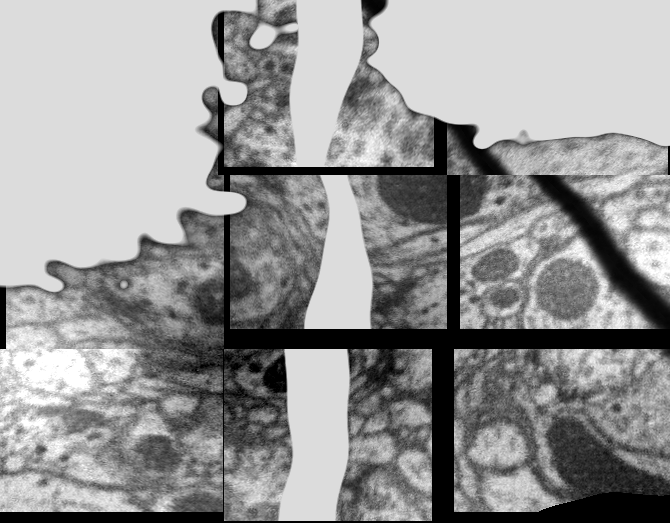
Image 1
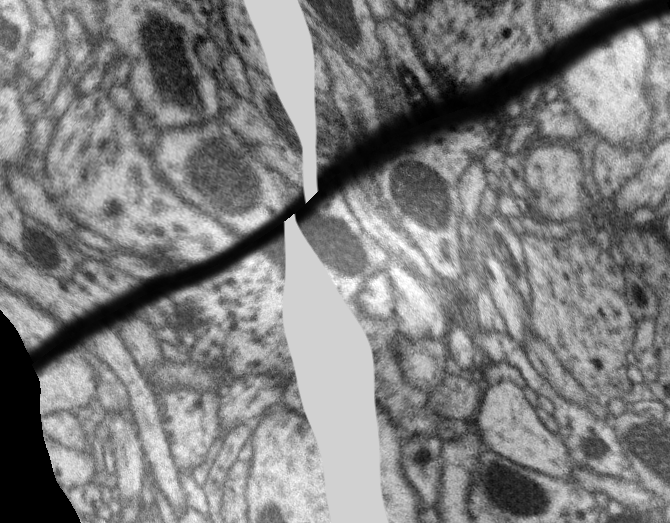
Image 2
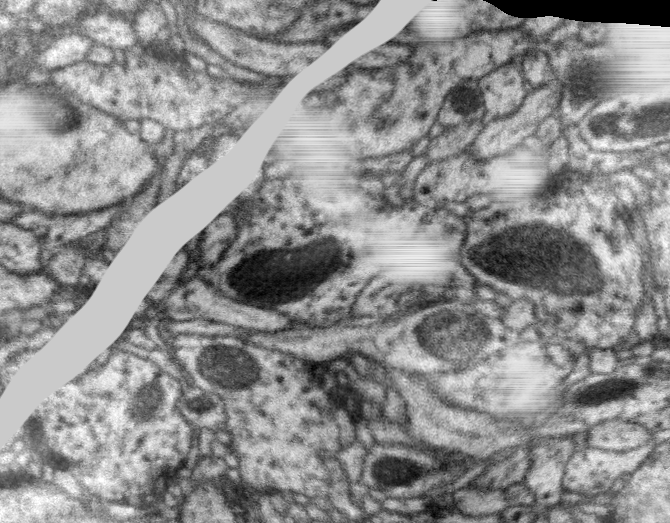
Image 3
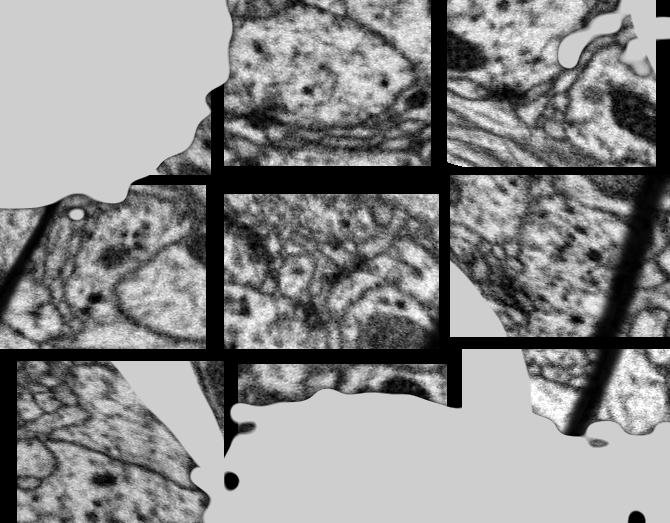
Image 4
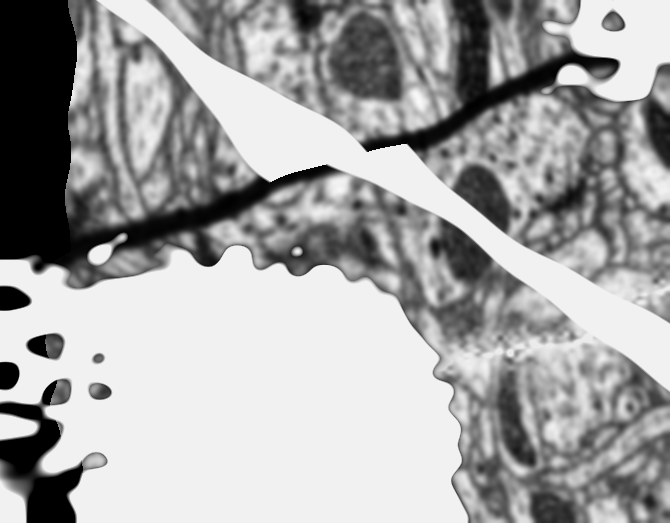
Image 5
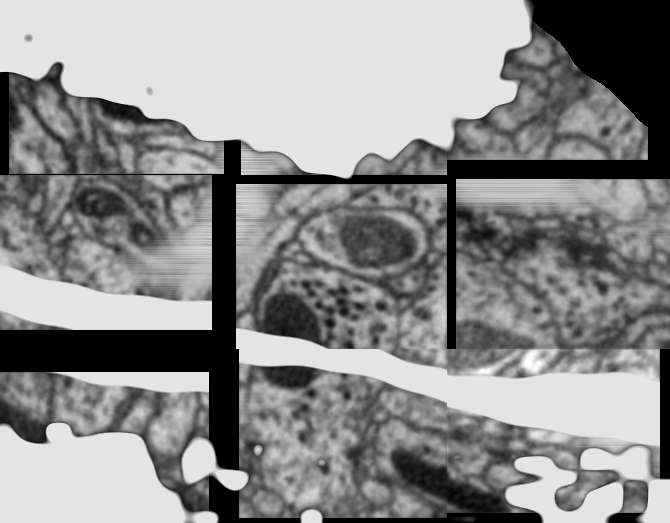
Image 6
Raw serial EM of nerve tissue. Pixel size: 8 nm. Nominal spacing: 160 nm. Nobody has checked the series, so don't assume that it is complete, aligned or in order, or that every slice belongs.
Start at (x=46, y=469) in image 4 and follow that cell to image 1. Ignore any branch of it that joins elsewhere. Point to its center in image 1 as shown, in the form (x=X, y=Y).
(x=23, y=342)

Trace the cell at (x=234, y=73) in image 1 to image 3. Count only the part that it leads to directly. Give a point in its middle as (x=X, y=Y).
(x=452, y=142)

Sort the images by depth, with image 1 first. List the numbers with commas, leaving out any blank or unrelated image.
1, 3, 2, 5, 6, 4

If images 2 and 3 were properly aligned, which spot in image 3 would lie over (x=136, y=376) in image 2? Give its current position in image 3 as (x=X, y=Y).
(x=240, y=75)

